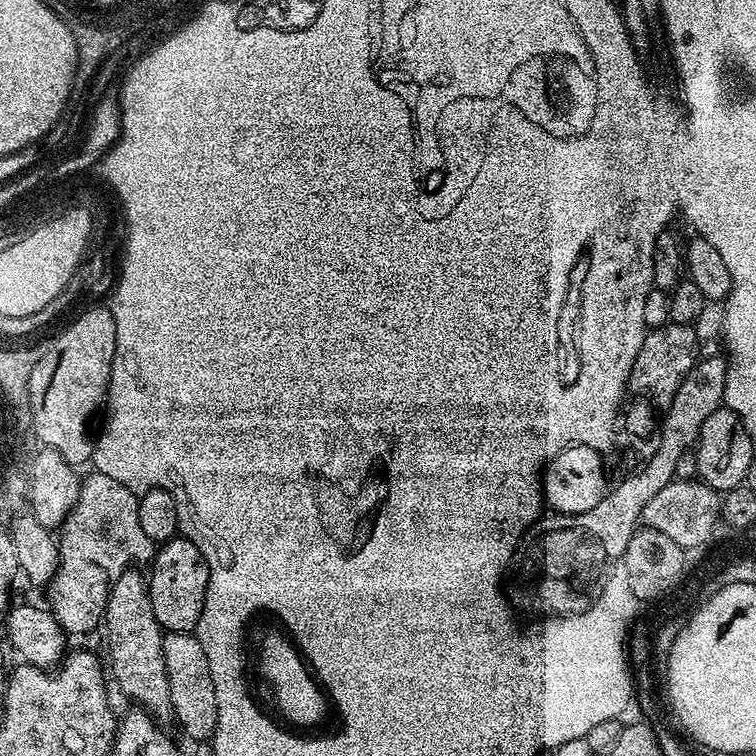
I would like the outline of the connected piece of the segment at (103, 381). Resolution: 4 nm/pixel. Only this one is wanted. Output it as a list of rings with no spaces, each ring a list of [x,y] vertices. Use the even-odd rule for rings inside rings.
[[[101,306],[101,307],[100,307],[100,308],[99,308],[99,309],[98,309],[98,311],[97,311],[97,312],[90,312],[90,313],[89,313],[89,314],[88,314],[88,316],[84,316],[84,319],[83,319],[83,320],[80,320],[80,324],[76,324],[76,326],[75,326],[75,327],[74,327],[74,328],[72,328],[72,331],[70,331],[70,332],[68,332],[68,334],[67,334],[67,336],[64,336],[64,338],[63,338],[63,339],[62,339],[62,340],[60,340],[60,342],[59,342],[59,343],[58,343],[58,344],[57,344],[57,345],[56,345],[56,348],[53,348],[53,350],[52,350],[52,352],[50,352],[50,353],[48,353],[48,356],[44,356],[44,359],[43,359],[43,363],[40,363],[40,364],[39,364],[39,367],[36,367],[36,370],[35,370],[35,379],[34,379],[34,380],[33,380],[33,383],[32,383],[32,388],[33,388],[33,389],[32,389],[32,392],[33,392],[33,395],[34,395],[34,397],[33,397],[33,403],[34,403],[34,405],[35,405],[35,408],[36,408],[36,412],[37,412],[37,413],[38,413],[38,415],[36,415],[36,425],[37,425],[37,426],[36,426],[36,429],[35,429],[35,430],[34,430],[34,431],[35,431],[35,433],[37,433],[37,434],[38,434],[38,435],[39,435],[39,437],[40,437],[40,438],[42,438],[42,442],[44,442],[44,443],[45,443],[45,445],[46,445],[46,446],[54,446],[54,449],[56,449],[56,450],[57,450],[57,453],[58,453],[58,454],[62,454],[62,456],[63,456],[63,457],[64,457],[64,459],[65,459],[65,460],[66,460],[66,461],[67,461],[67,462],[68,462],[68,464],[71,464],[71,466],[72,466],[72,467],[75,467],[75,468],[78,468],[78,467],[81,467],[81,465],[80,465],[80,464],[82,464],[82,463],[84,463],[84,464],[86,464],[86,463],[89,463],[89,462],[90,462],[90,461],[91,461],[91,458],[92,458],[92,450],[93,450],[93,447],[94,447],[94,440],[93,440],[93,437],[92,437],[92,436],[91,436],[91,435],[90,435],[90,436],[89,436],[89,437],[88,437],[88,427],[90,427],[90,426],[91,426],[91,424],[92,424],[92,419],[94,419],[94,418],[95,418],[95,416],[96,416],[96,411],[98,411],[98,410],[99,410],[99,408],[100,408],[100,411],[101,411],[101,409],[103,409],[103,408],[104,408],[104,407],[105,407],[105,404],[106,404],[106,401],[107,401],[107,399],[108,399],[108,383],[109,383],[109,382],[110,382],[110,374],[111,374],[111,373],[112,373],[112,363],[113,363],[113,362],[114,362],[114,350],[115,350],[115,349],[116,349],[116,327],[115,327],[115,326],[114,326],[114,318],[113,318],[113,317],[112,317],[112,309],[111,309],[111,307],[108,307],[108,306]],[[52,370],[54,370],[54,384],[55,384],[55,386],[54,386],[54,391],[50,391],[50,390],[48,390],[48,391],[46,391],[46,390],[47,390],[47,388],[48,388],[48,384],[47,384],[47,382],[46,382],[46,380],[47,380],[47,379],[48,379],[48,378],[49,378],[49,377],[50,377],[50,376],[51,376],[51,374],[52,374]]]

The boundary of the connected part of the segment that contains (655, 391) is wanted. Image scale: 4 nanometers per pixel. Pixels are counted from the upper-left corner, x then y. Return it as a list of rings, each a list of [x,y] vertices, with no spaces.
[[[667,322],[660,328],[651,329],[642,342],[642,350],[638,350],[638,358],[630,370],[628,392],[636,398],[647,398],[657,409],[667,410],[674,394],[678,394],[678,386],[690,374],[696,365],[698,355],[697,329],[691,324],[674,324]]]

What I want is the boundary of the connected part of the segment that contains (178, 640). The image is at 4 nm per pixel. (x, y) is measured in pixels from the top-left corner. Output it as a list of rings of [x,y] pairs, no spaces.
[[[170,632],[163,637],[163,643],[166,678],[169,679],[170,702],[172,703],[174,720],[180,723],[180,728],[186,735],[193,736],[196,740],[204,740],[204,742],[211,741],[214,730],[218,726],[218,701],[214,698],[214,678],[210,678],[210,662],[206,662],[206,654],[202,651],[202,642],[198,642],[198,638],[192,632]]]

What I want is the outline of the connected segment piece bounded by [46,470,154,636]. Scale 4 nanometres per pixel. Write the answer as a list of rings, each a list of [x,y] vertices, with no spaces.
[[[95,470],[89,473],[88,477],[85,475],[81,479],[78,502],[59,529],[60,564],[46,588],[52,617],[64,627],[65,633],[72,635],[73,632],[76,636],[82,635],[83,632],[92,632],[95,628],[97,631],[101,627],[111,588],[119,576],[132,565],[147,565],[154,555],[154,543],[146,536],[141,523],[138,522],[137,493],[127,491],[122,482],[114,482],[114,478],[106,478],[106,474]]]

